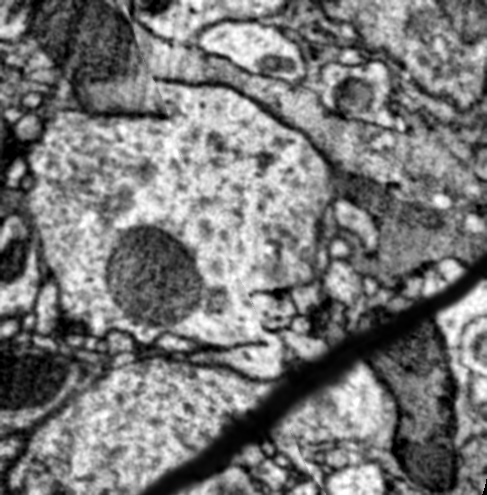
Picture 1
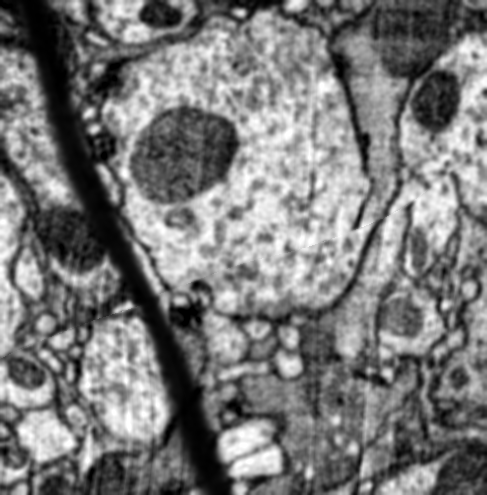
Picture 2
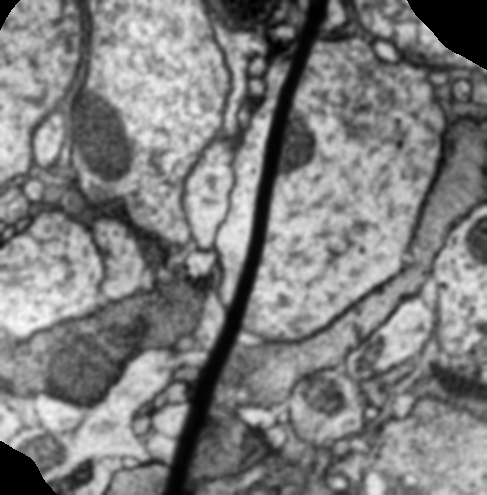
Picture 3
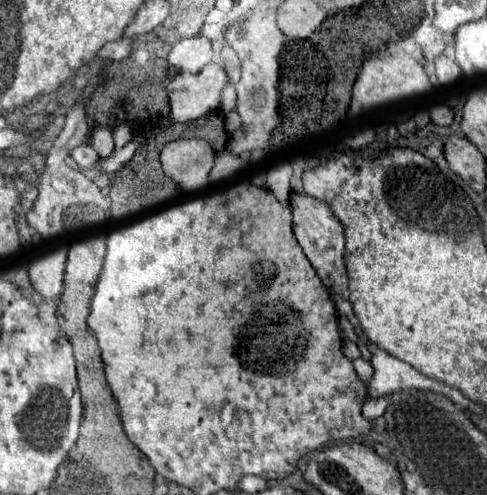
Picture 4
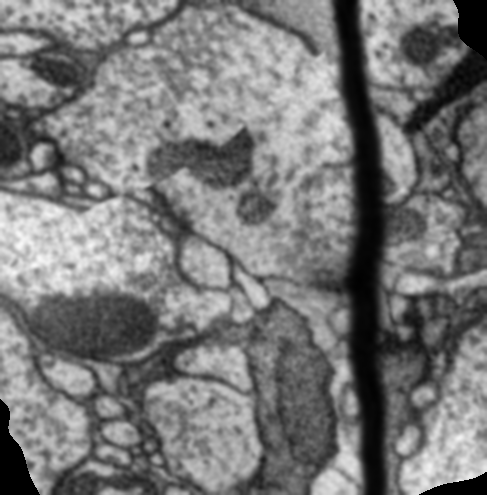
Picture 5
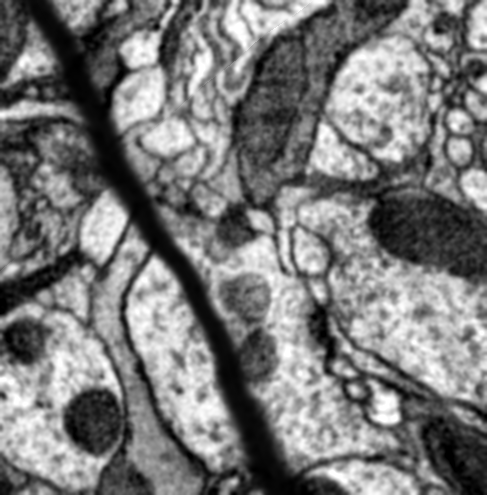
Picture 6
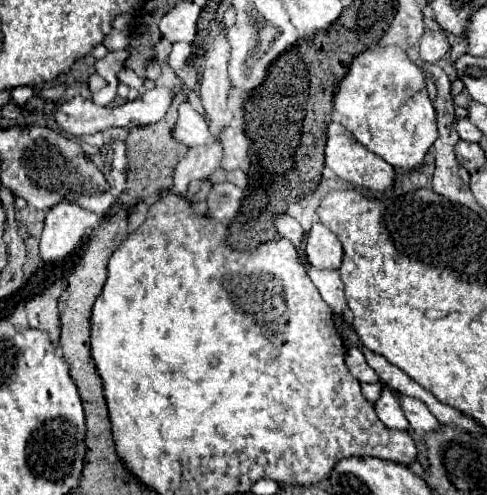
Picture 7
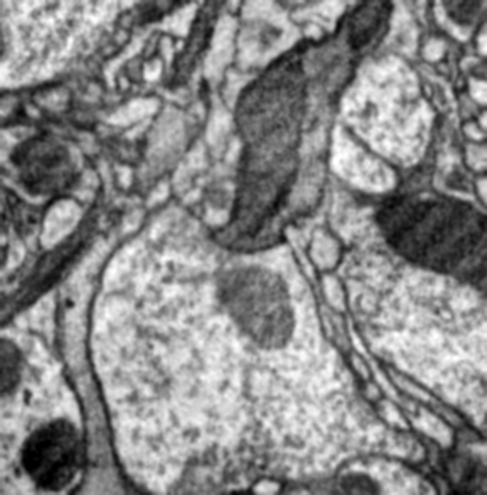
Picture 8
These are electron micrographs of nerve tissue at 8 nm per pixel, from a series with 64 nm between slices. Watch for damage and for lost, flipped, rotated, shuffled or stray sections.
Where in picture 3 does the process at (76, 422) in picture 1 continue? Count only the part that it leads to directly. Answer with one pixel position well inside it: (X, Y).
(151, 99)

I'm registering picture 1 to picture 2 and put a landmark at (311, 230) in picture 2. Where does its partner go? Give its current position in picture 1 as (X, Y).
(240, 140)

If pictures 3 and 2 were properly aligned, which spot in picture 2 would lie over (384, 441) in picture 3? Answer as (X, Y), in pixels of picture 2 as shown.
(474, 322)

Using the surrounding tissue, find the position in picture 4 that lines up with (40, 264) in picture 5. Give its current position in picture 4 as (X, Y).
(458, 286)

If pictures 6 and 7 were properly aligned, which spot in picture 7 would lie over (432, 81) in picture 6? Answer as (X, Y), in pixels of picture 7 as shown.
(430, 87)

